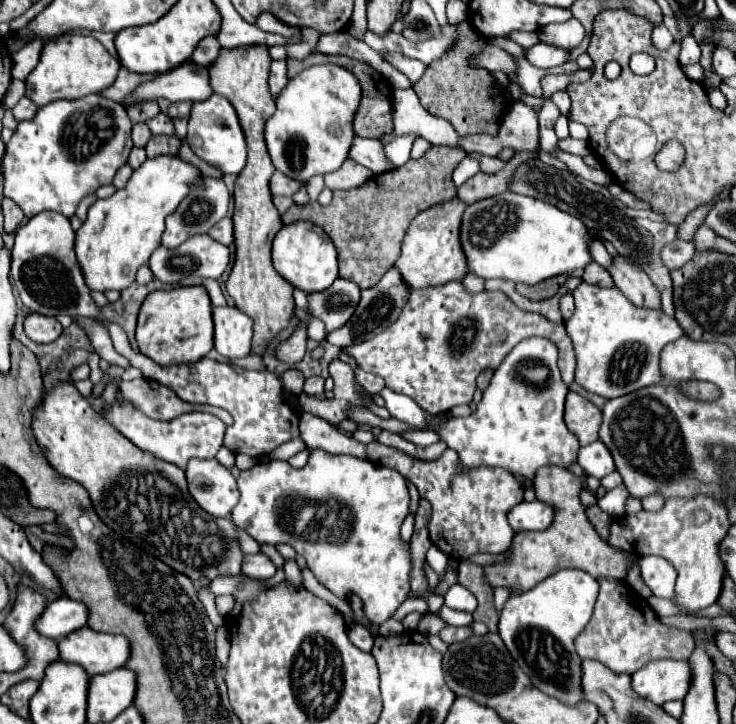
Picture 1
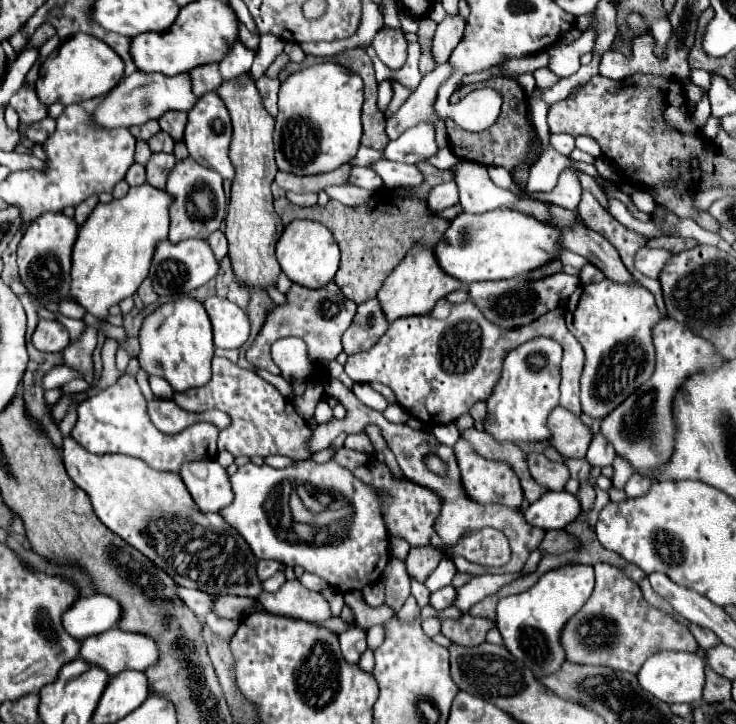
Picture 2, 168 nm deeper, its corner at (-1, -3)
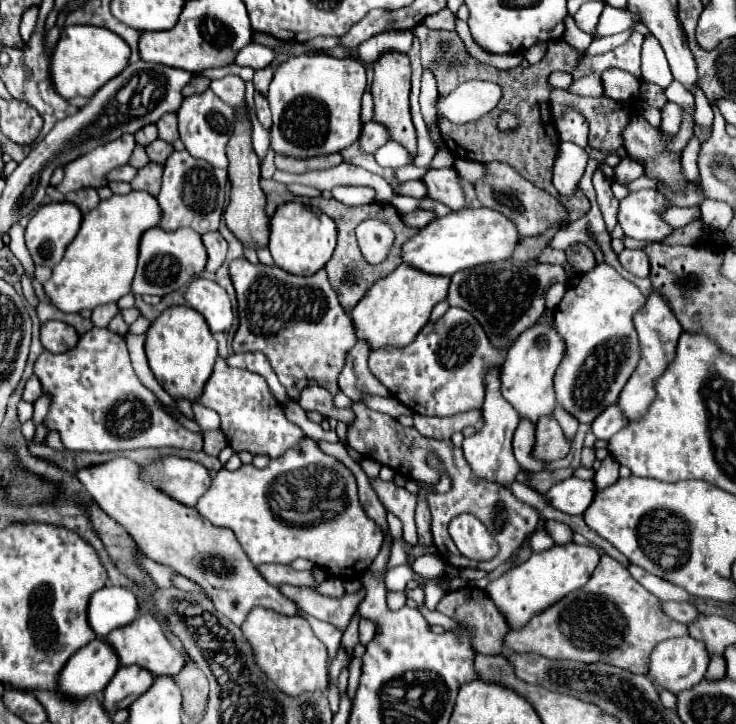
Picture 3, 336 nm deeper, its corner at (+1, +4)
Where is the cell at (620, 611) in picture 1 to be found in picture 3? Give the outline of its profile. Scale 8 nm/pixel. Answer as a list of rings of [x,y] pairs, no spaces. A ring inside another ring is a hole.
[[[601,555],[599,565],[595,567],[585,587],[561,599],[561,603],[555,603],[553,607],[549,607],[549,611],[543,611],[541,615],[533,617],[529,625],[523,627],[521,631],[509,631],[503,637],[503,645],[513,653],[539,653],[549,659],[571,659],[581,663],[603,661],[609,665],[617,665],[621,669],[629,669],[633,673],[647,673],[649,653],[653,651],[653,647],[665,639],[685,637],[687,633],[689,633],[687,625],[681,625],[673,621],[669,615],[665,615],[661,601],[645,587],[641,587],[641,583],[637,583],[621,563],[617,563],[609,555]]]

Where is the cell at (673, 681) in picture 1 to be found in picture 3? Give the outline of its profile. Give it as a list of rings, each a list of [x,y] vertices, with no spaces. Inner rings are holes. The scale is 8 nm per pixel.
[[[689,635],[667,639],[651,653],[649,677],[657,687],[681,693],[693,689],[705,677],[707,665],[709,655],[705,655],[705,647],[701,647],[697,639]]]

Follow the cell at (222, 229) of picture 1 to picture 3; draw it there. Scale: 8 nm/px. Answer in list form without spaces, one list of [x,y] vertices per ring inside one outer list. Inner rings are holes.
[[[213,231],[213,233],[205,233],[203,235],[203,243],[207,247],[207,255],[209,255],[209,261],[207,261],[207,271],[215,273],[223,261],[225,261],[225,255],[227,255],[227,241],[221,237],[219,231]]]

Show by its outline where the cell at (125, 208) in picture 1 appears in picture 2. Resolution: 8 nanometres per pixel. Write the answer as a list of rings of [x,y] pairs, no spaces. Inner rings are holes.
[[[141,184],[131,188],[121,200],[111,200],[109,204],[99,202],[95,206],[73,246],[71,298],[79,306],[97,318],[105,318],[113,304],[137,292],[149,274],[155,244],[167,238],[169,204],[171,198],[165,190]]]

